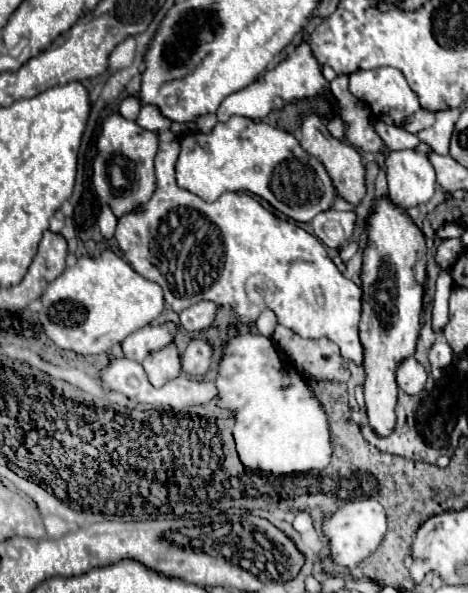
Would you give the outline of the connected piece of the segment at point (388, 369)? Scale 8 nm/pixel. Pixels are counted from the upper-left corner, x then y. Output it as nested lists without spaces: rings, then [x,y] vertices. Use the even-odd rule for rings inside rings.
[[[379,197],[373,201],[373,211],[365,221],[367,229],[367,247],[363,251],[363,269],[361,269],[361,289],[363,289],[363,309],[359,321],[359,339],[363,345],[363,369],[365,369],[365,411],[369,425],[373,427],[375,435],[387,437],[393,433],[397,423],[397,367],[407,359],[413,357],[417,337],[419,337],[419,313],[423,301],[423,283],[425,283],[425,237],[421,229],[411,221],[409,213],[395,205],[389,197]]]

